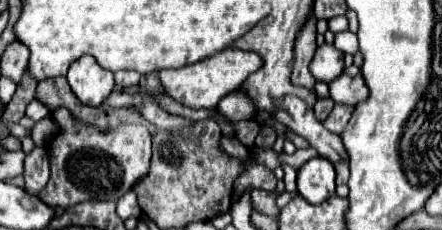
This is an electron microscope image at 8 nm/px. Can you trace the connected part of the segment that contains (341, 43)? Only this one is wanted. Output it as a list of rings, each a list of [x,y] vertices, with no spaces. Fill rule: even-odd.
[[[349,30],[336,33],[334,45],[344,54],[354,55],[359,50],[357,35]]]

